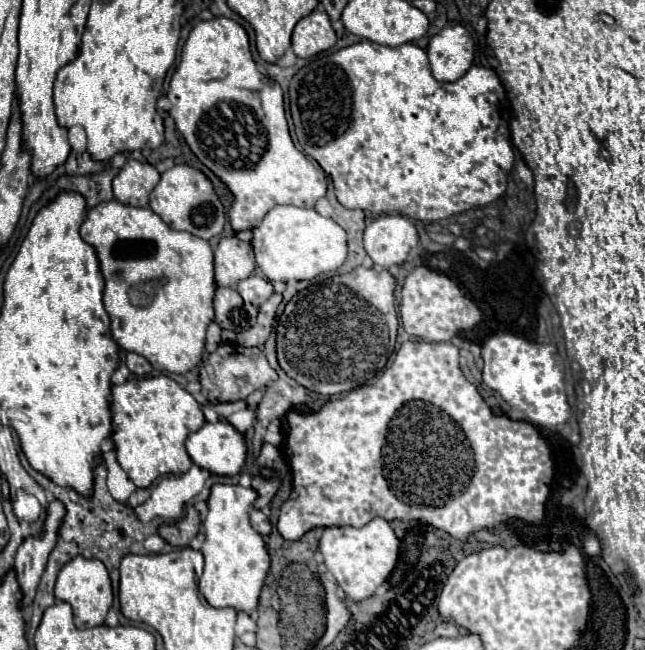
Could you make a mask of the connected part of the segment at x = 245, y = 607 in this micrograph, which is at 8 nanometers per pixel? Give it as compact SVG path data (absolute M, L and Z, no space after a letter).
M214 484L208 498L208 514L204 520L206 542L202 544L204 574L200 576L200 594L214 608L234 608L236 612L254 614L258 610L260 590L270 570L270 556L262 536L250 526L248 512L256 492L252 488Z

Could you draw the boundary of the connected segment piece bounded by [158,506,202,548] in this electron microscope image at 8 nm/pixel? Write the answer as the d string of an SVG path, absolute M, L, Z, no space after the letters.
M186 506L186 514L182 520L172 522L172 524L162 524L158 528L158 534L172 546L182 548L188 546L190 540L198 534L200 530L200 514L198 510L194 510L194 506Z

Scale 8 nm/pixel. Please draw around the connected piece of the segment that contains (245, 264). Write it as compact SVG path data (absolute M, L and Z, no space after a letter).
M236 236L222 238L214 250L214 268L218 286L236 286L248 278L256 268L250 242L242 242Z

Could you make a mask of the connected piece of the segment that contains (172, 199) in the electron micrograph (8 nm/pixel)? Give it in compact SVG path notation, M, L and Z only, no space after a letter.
M186 164L172 166L168 172L162 174L158 186L150 194L150 208L174 230L190 232L198 238L210 240L212 236L218 236L226 224L226 212L224 206L220 204L212 184L208 178Z

